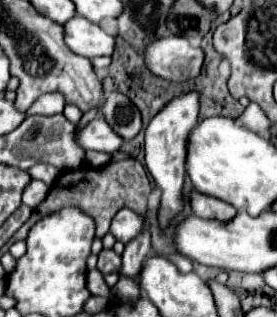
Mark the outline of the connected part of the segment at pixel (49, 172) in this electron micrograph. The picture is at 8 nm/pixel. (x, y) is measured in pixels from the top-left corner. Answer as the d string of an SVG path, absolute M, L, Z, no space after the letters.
M38 163L38 165L30 167L28 173L32 175L32 179L40 179L40 181L44 181L46 185L52 185L52 183L56 181L56 177L60 175L60 171L58 171L56 167L48 165L48 163Z

